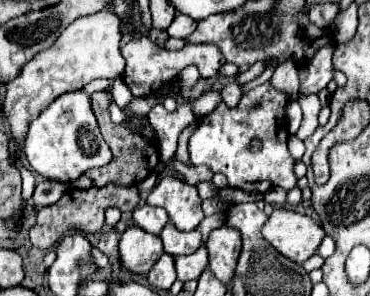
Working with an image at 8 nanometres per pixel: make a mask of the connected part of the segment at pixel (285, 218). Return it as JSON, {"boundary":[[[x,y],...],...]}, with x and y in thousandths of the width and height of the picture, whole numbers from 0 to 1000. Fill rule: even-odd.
{"boundary":[[[741,706],[708,767],[708,794],[751,855],[816,895],[859,848],[881,787],[832,726],[789,706]]]}

